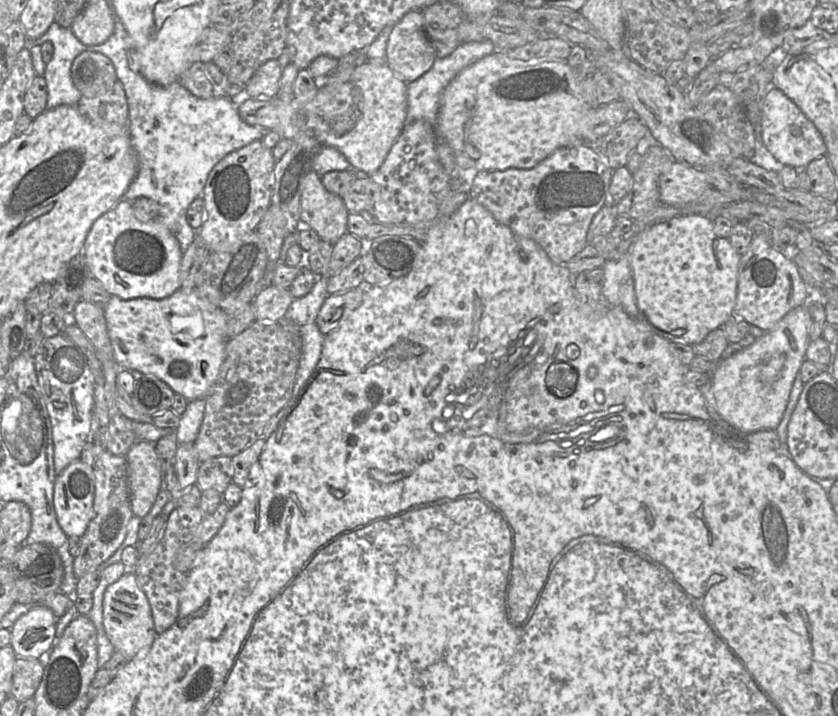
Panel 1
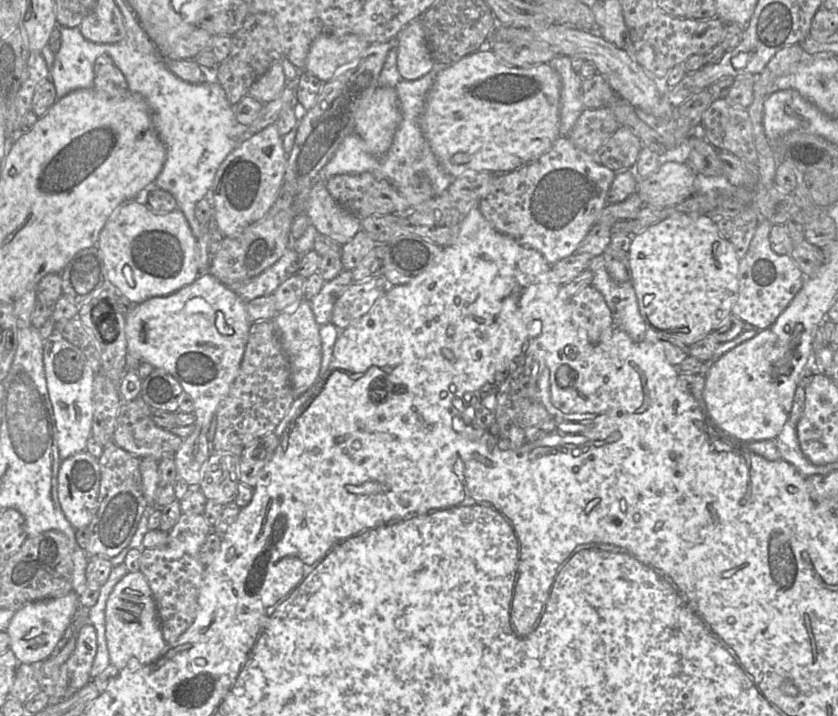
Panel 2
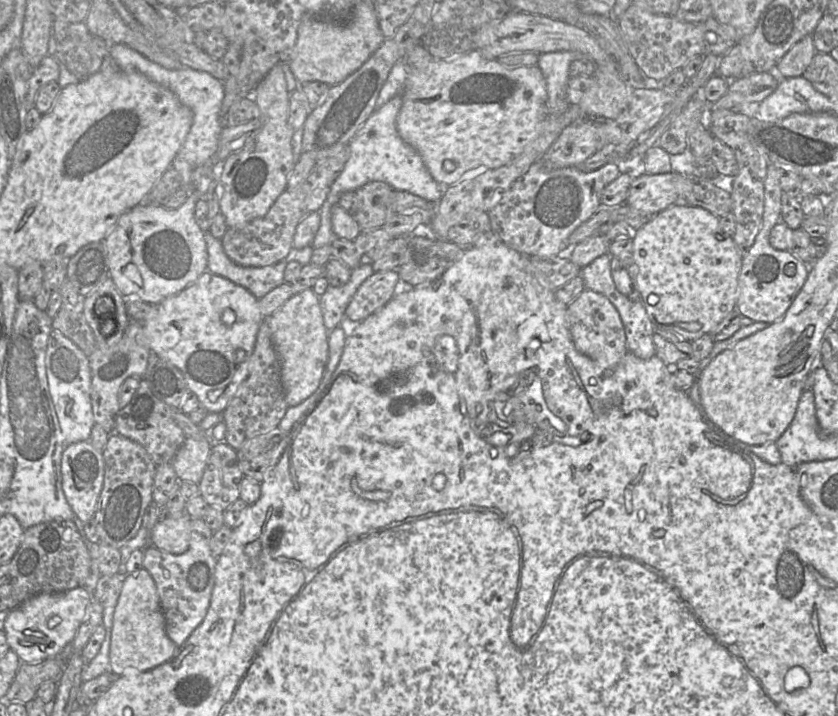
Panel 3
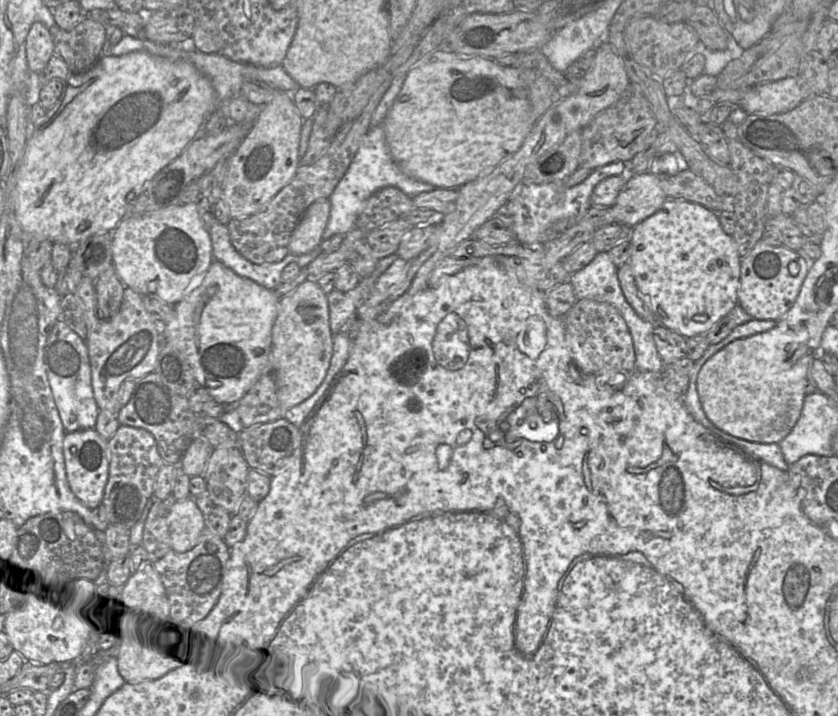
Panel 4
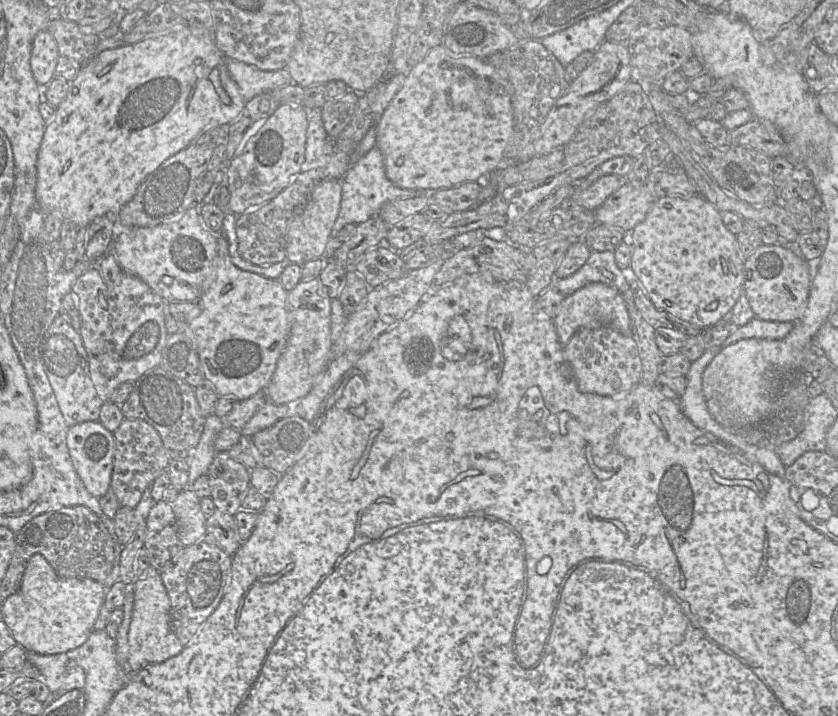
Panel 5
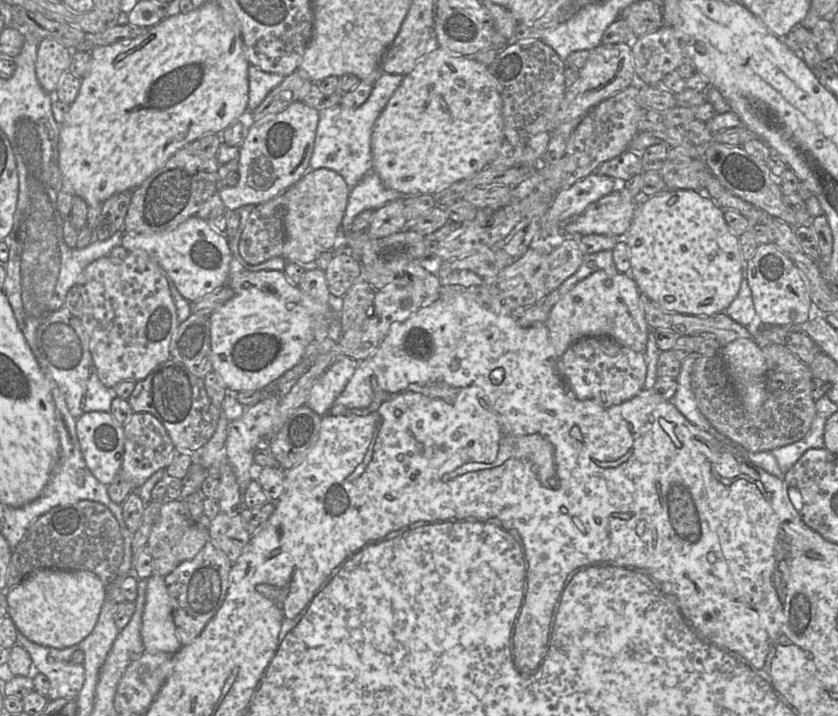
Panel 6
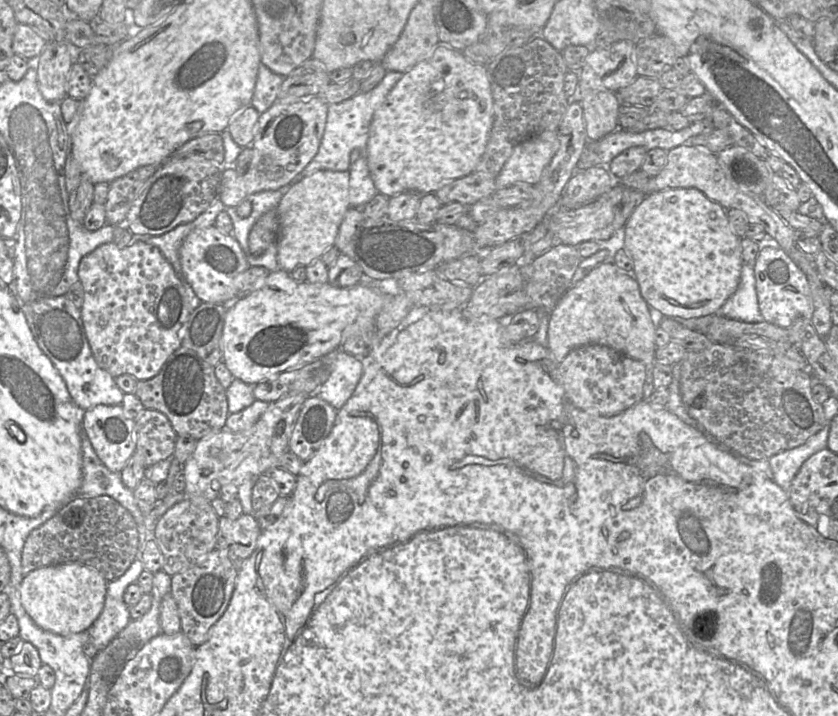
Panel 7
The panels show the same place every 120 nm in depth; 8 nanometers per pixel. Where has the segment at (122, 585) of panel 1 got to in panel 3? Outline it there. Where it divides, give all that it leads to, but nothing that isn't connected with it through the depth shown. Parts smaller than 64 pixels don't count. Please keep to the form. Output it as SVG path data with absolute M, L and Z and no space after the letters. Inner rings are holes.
M142 568L127 574L113 614L110 642L110 670L115 676L128 672L146 672L168 662L178 650L166 634L165 617L156 584Z

